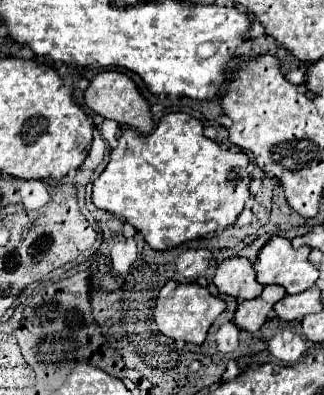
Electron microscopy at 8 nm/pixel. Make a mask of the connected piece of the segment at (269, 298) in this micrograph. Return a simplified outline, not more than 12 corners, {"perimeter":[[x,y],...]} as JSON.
{"perimeter":[[267,285],[235,311],[235,325],[257,331],[267,313],[285,297],[283,287]]}

